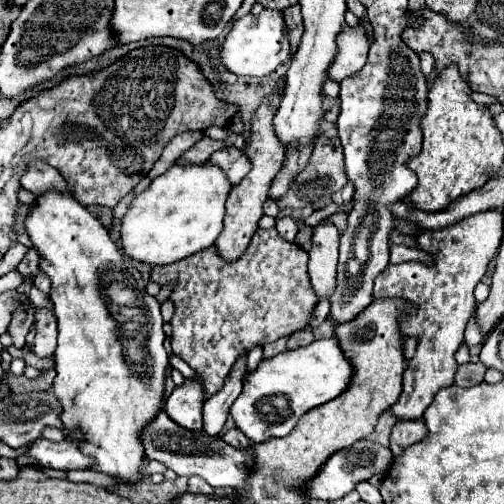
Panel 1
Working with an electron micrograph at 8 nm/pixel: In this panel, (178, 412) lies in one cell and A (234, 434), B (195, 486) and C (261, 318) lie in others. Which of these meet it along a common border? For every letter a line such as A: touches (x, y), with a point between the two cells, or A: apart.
A: apart
B: apart
C: touches (202, 386)

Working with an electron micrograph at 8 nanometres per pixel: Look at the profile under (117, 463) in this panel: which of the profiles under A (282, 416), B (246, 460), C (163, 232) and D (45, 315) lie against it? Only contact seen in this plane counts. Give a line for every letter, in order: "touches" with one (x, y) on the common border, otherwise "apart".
A: apart
B: touches (141, 432)
C: touches (123, 253)
D: touches (57, 331)

